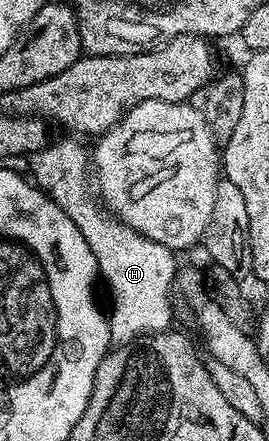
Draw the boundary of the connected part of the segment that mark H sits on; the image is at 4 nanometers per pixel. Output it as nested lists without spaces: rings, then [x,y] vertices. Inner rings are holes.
[[[52,140],[44,149],[30,154],[31,173],[34,184],[43,192],[48,193],[77,223],[77,231],[85,235],[85,243],[89,243],[89,251],[93,251],[93,259],[97,259],[100,278],[107,280],[107,289],[111,292],[111,309],[109,305],[109,320],[111,323],[111,340],[116,346],[130,346],[132,341],[148,333],[161,333],[172,328],[171,325],[171,297],[175,284],[177,264],[176,254],[169,247],[149,239],[120,221],[110,209],[101,204],[96,190],[93,188],[93,161],[89,156],[89,149],[78,145],[75,141]]]

